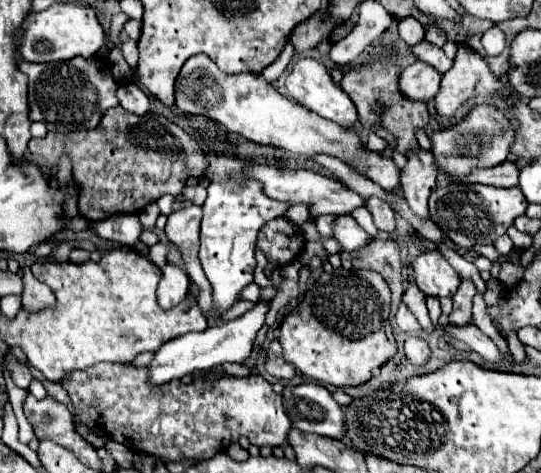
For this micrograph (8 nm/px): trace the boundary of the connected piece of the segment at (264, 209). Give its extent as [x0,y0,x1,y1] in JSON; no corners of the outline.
[200,178,289,314]

